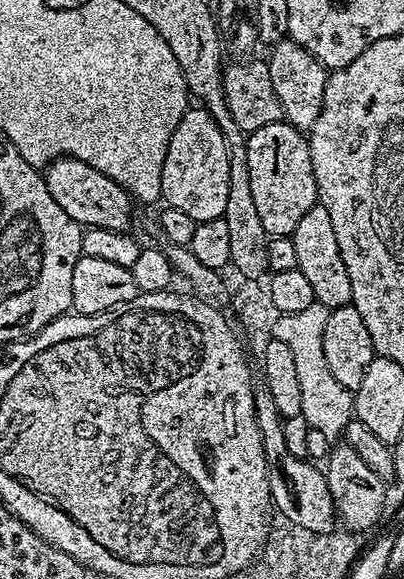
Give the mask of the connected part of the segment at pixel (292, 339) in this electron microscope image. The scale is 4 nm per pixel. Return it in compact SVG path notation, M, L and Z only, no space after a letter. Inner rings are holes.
M318 301L296 313L284 313L277 320L273 328L273 337L284 341L294 355L295 368L299 378L302 392L301 418L306 421L307 428L321 431L330 442L335 442L337 437L353 420L354 401L353 392L341 385L329 370L324 356L324 330L331 310Z

